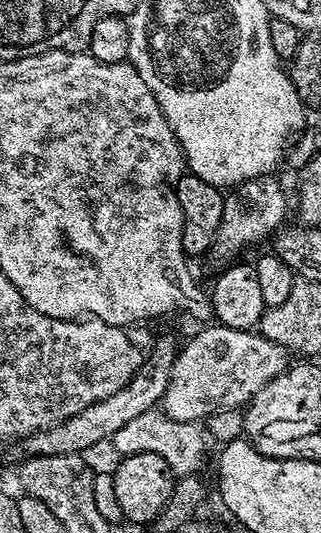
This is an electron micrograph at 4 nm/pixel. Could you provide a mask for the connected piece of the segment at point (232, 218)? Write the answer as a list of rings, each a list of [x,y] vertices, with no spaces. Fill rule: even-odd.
[[[273,176],[252,178],[225,194],[223,220],[219,220],[219,232],[215,232],[215,240],[207,255],[208,261],[213,261],[217,268],[236,263],[244,250],[251,249],[256,242],[263,241],[265,237],[268,239],[282,229],[285,213],[288,210],[290,213],[291,202],[285,199],[285,190],[275,179]]]

